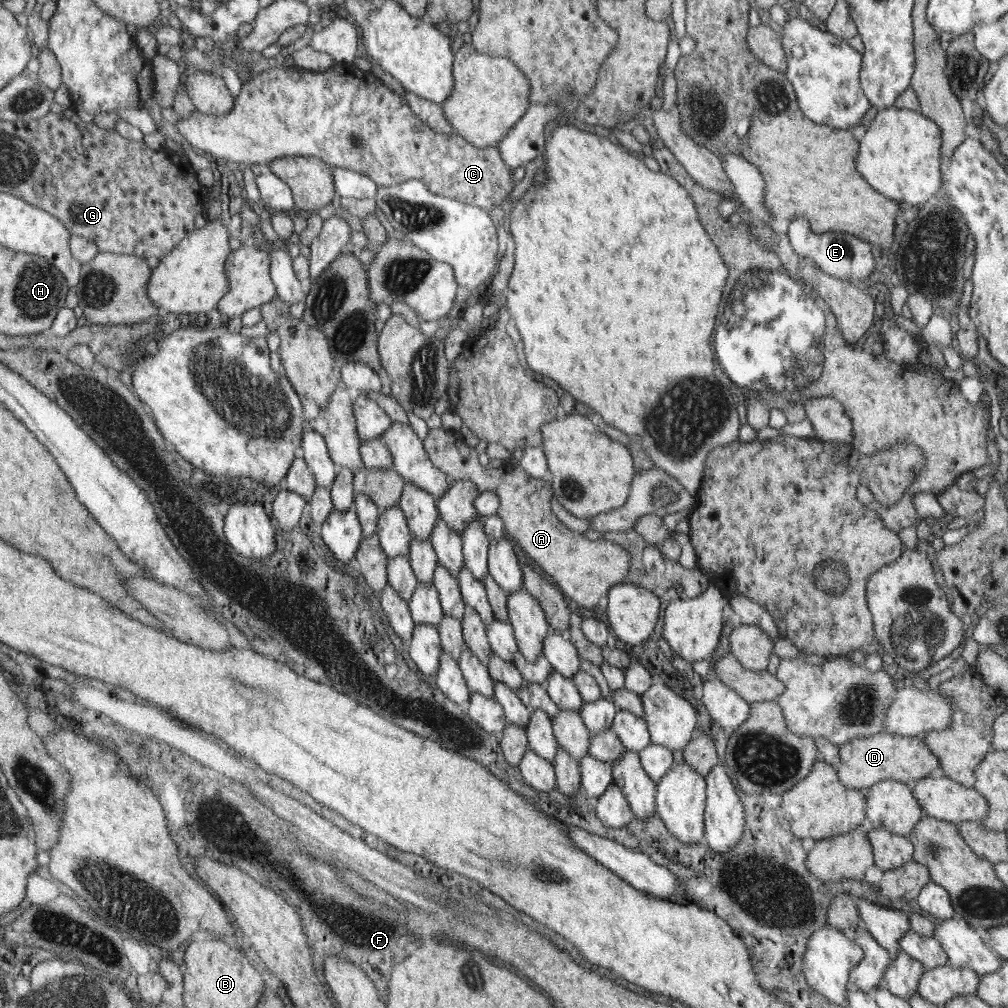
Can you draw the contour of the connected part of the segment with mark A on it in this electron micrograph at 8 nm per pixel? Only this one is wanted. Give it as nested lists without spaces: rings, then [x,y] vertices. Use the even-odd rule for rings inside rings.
[[[446,428],[430,429],[423,440],[435,465],[448,473],[450,480],[471,480],[479,492],[494,491],[500,497],[497,515],[504,522],[504,533],[518,543],[522,552],[554,578],[563,595],[576,604],[596,609],[600,598],[612,587],[624,583],[630,569],[630,554],[625,547],[610,540],[588,540],[586,536],[566,528],[552,512],[552,484],[548,477],[537,479],[522,467],[507,460],[502,467],[484,467],[478,461],[480,448],[468,448],[462,434]]]

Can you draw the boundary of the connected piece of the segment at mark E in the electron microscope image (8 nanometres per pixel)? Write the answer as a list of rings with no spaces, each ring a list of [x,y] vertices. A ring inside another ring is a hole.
[[[796,217],[790,221],[788,232],[791,248],[804,259],[812,259],[825,273],[830,276],[850,281],[858,282],[870,276],[876,266],[872,255],[872,246],[858,236],[852,236],[847,232],[824,232],[822,234],[811,231],[809,222],[804,217]]]

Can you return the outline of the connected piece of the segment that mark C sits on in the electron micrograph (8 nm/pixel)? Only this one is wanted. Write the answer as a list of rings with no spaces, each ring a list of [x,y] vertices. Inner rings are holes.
[[[338,61],[329,70],[326,70],[326,72],[312,72],[299,67],[277,67],[273,65],[267,72],[262,72],[262,74],[258,74],[254,78],[244,82],[242,90],[236,98],[235,107],[232,108],[230,114],[226,116],[210,116],[199,111],[194,111],[186,119],[178,118],[176,127],[194,148],[200,148],[200,150],[211,154],[212,160],[218,165],[221,165],[224,161],[232,160],[242,165],[257,164],[266,168],[273,160],[282,156],[318,157],[320,160],[328,161],[328,164],[331,164],[333,167],[345,168],[346,170],[365,174],[365,176],[374,180],[378,187],[390,187],[411,179],[420,180],[436,195],[450,197],[468,204],[478,204],[486,210],[491,210],[500,205],[505,198],[509,198],[510,191],[512,191],[512,187],[514,186],[512,183],[513,170],[503,160],[497,145],[480,148],[470,144],[456,131],[453,131],[451,135],[443,135],[442,133],[432,131],[427,125],[423,124],[423,121],[419,117],[416,117],[412,113],[411,106],[408,104],[406,98],[402,98],[400,94],[396,94],[390,88],[387,88],[370,71],[363,72],[352,63]]]

